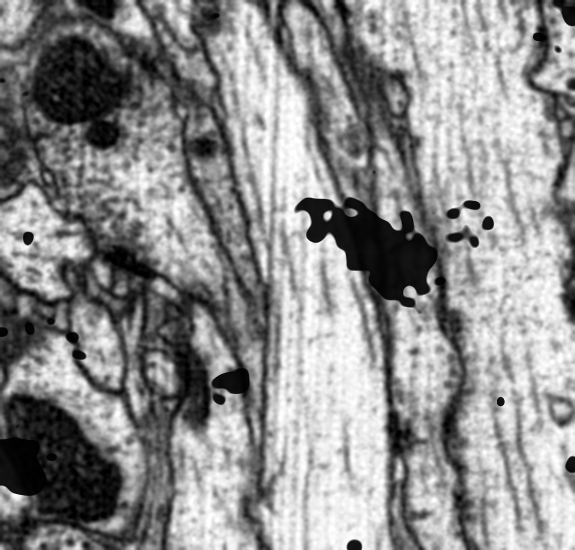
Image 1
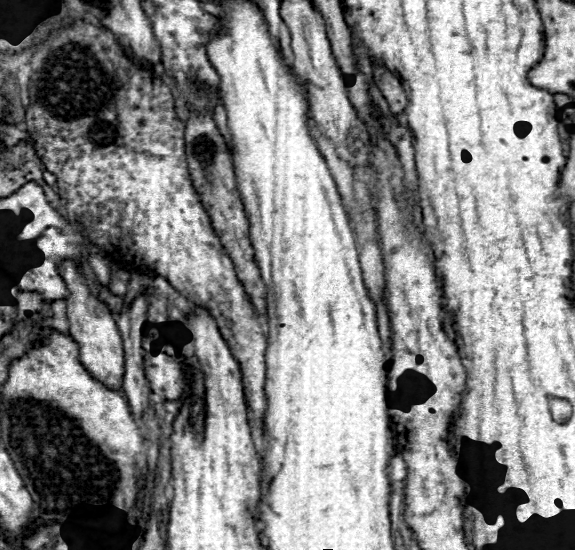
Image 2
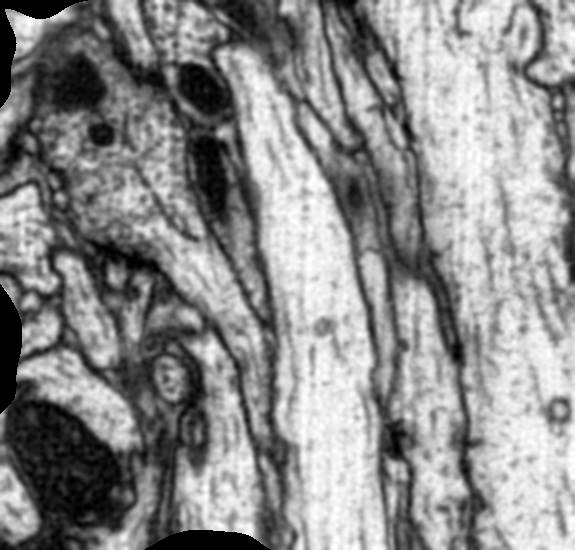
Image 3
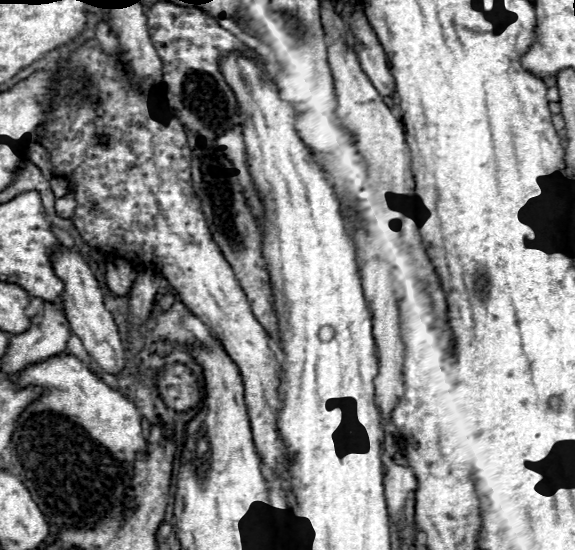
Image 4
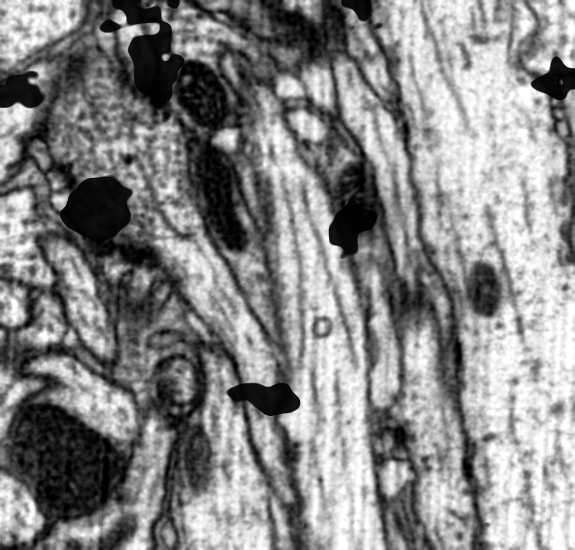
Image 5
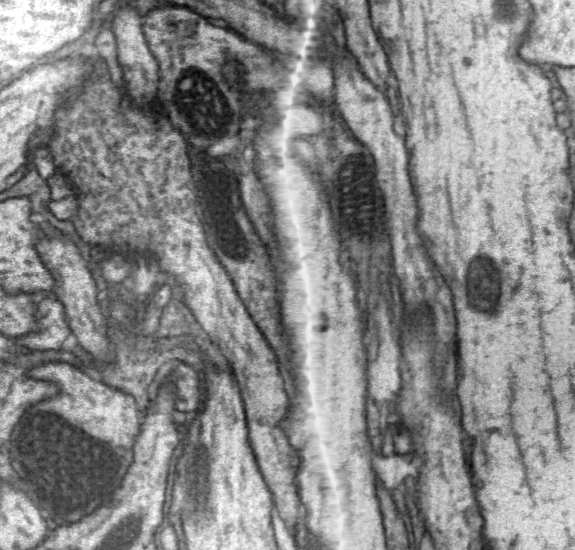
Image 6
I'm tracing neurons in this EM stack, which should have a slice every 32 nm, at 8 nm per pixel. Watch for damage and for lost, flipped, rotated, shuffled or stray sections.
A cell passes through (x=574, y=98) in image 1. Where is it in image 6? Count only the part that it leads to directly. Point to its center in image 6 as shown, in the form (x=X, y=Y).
(x=557, y=38)

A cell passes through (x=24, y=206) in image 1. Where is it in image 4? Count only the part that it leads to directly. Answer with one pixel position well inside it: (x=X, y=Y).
(x=15, y=242)

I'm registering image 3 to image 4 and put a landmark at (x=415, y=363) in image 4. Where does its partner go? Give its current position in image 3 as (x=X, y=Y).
(x=410, y=357)

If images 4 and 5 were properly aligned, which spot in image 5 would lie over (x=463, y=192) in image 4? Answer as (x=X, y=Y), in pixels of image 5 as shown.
(x=467, y=199)

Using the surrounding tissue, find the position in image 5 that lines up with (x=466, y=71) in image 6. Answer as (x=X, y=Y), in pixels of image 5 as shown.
(x=466, y=77)

